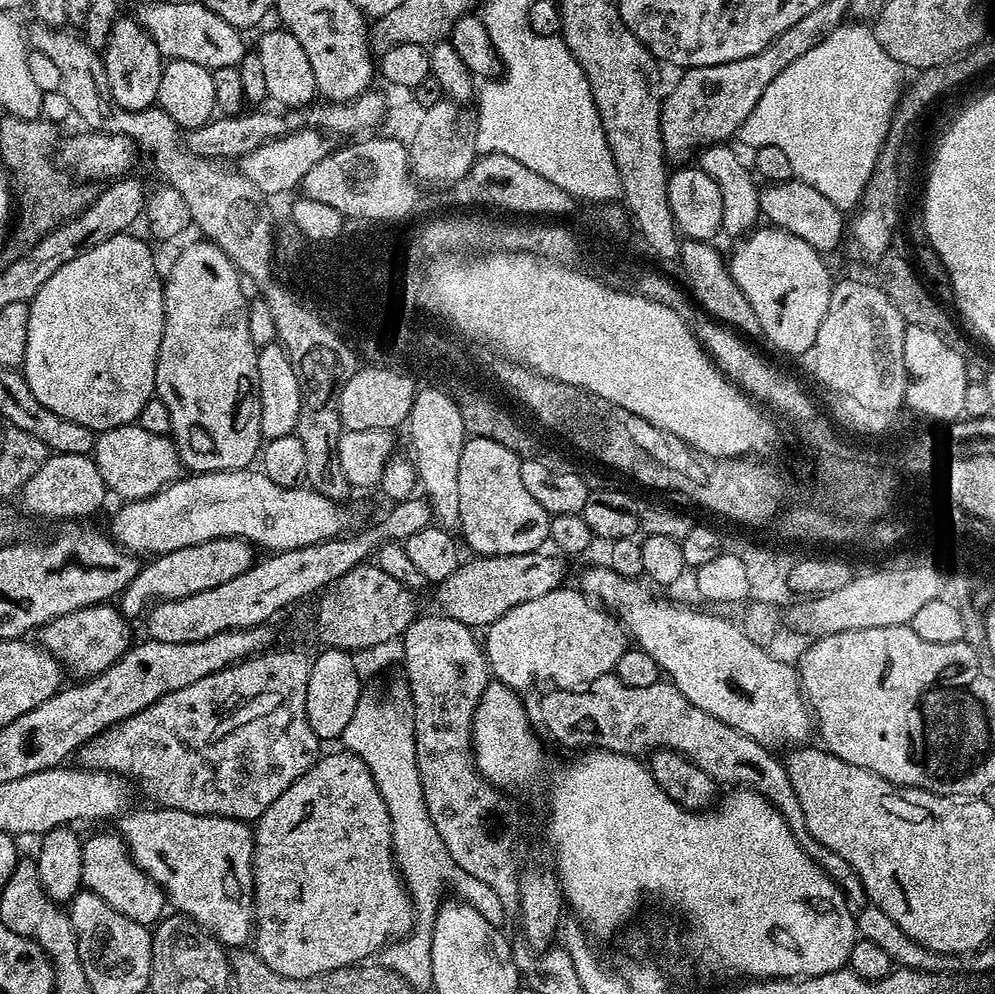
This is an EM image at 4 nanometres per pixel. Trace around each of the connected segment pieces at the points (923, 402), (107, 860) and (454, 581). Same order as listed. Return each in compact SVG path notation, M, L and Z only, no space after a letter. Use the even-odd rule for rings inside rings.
M907 325L904 330L904 345L906 346L906 370L908 371L908 394L906 397L907 407L913 408L913 413L934 420L956 420L965 415L966 390L970 383L970 368L965 357L955 353L949 347L945 347L943 338L933 332L924 332L922 326Z
M115 831L96 832L84 840L82 885L87 891L98 894L106 906L114 906L118 914L126 914L126 918L139 924L155 925L165 915L166 897L160 885L132 861L124 840Z
M537 550L526 554L477 555L472 558L476 560L465 559L454 570L454 574L450 574L450 578L435 581L439 615L457 619L473 630L487 629L489 624L498 622L506 610L522 602L531 602L533 598L542 598L542 594L550 594L550 590L565 583L565 561L559 555L551 555L547 556L544 550Z

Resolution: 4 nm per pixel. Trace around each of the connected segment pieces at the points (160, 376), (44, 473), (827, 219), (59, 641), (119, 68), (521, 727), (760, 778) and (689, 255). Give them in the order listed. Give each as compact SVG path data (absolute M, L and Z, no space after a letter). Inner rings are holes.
M200 238L197 244L184 248L180 257L172 264L172 269L166 272L164 280L164 333L158 350L156 363L156 391L155 395L166 402L170 410L171 439L176 446L176 453L180 456L180 463L192 474L232 474L237 470L244 470L252 459L259 457L262 452L262 398L258 390L258 362L256 361L257 349L254 342L250 342L250 322L248 321L249 297L244 297L244 288L240 285L242 273L236 267L236 261L231 260L224 251L211 240Z
M52 454L47 462L26 482L26 486L20 489L18 500L24 503L24 508L32 516L45 516L48 520L64 520L69 518L92 518L96 511L104 504L104 499L109 499L110 493L102 482L102 474L98 474L98 466L91 455L82 454Z
M799 178L783 180L780 184L768 184L760 188L760 215L771 227L802 238L815 251L828 254L845 239L841 231L841 211L830 198L818 194L814 186L806 186Z
M96 604L51 620L39 631L39 643L76 678L96 676L105 672L131 647L132 640L128 638L130 628L126 623L124 614L115 605Z
M121 15L114 22L110 42L102 53L106 82L112 101L131 112L153 107L157 103L158 82L162 82L162 70L166 63L154 38L131 15Z
M493 679L485 688L473 718L472 747L476 768L481 776L500 790L511 790L528 784L544 764L544 748L532 729L532 720L520 701L521 693Z
M615 674L594 678L583 688L552 688L540 700L540 716L548 732L560 744L576 750L617 752L623 756L643 757L657 748L669 748L685 756L694 766L706 770L717 785L751 786L760 792L782 814L794 838L806 850L809 858L837 885L852 882L854 873L846 858L838 858L834 850L819 844L806 826L806 814L798 803L798 794L790 786L783 759L763 748L758 741L718 722L706 710L694 706L671 682L654 686L626 686Z
M685 239L681 243L678 265L680 264L685 278L688 279L687 291L694 297L695 303L714 321L719 321L740 334L759 333L758 314L754 314L754 306L750 306L750 298L746 298L738 282L732 277L732 270L725 253L723 256L718 249L712 247L716 246L702 240Z

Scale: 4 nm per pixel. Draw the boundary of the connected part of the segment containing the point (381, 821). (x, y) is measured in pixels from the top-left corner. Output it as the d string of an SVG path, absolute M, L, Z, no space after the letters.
M339 750L329 756L321 755L316 765L302 778L291 784L280 797L269 806L260 819L255 821L254 858L252 873L254 874L254 951L257 956L274 970L274 974L282 974L286 978L310 978L314 974L322 974L326 970L345 968L347 964L359 964L381 951L393 938L403 938L413 931L414 909L408 887L404 885L404 877L396 867L396 855L392 852L392 823L386 802L362 758L352 752Z

